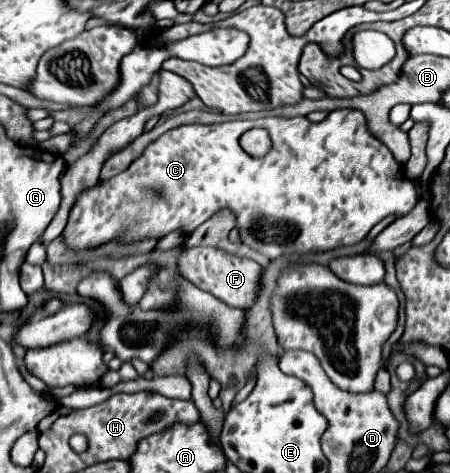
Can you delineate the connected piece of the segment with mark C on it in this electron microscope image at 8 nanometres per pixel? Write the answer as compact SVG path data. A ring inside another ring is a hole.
M337 109L321 123L311 123L307 117L265 117L257 121L183 125L171 129L153 141L123 173L81 193L71 209L63 237L71 249L97 247L111 239L161 239L167 231L175 229L191 233L217 213L217 209L229 207L237 217L241 241L261 251L265 257L275 259L279 255L329 251L355 245L365 239L383 217L403 217L415 207L415 203L415 185L405 177L403 167L395 161L383 141L367 129L365 115L353 109ZM253 127L267 129L273 141L271 151L259 159L247 155L239 147L239 137Z

